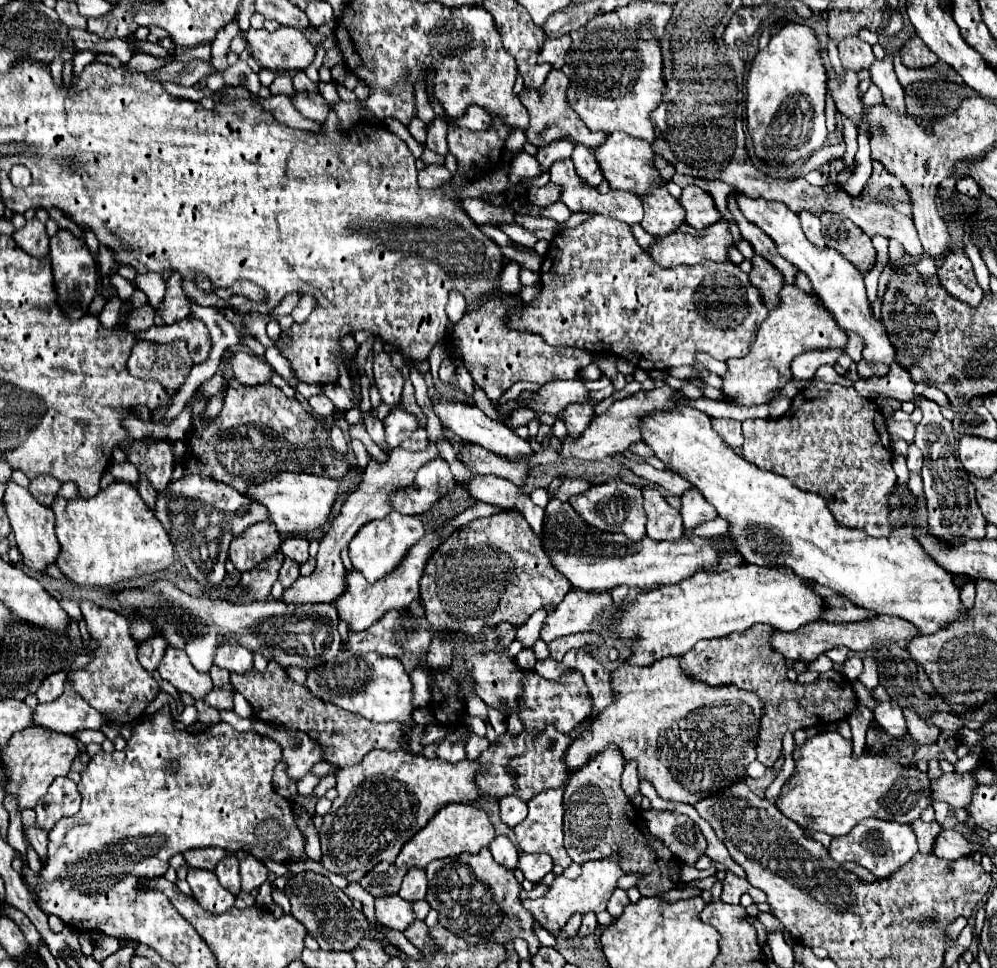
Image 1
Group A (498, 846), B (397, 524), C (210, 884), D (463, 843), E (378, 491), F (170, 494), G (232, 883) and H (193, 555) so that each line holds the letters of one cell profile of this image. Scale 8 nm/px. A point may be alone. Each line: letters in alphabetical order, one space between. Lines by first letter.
A
B
C
D
E
F H
G

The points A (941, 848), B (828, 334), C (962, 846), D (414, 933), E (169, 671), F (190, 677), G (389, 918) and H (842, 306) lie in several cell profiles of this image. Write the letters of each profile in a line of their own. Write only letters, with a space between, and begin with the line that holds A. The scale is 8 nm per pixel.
A C
B
D
E F
G
H

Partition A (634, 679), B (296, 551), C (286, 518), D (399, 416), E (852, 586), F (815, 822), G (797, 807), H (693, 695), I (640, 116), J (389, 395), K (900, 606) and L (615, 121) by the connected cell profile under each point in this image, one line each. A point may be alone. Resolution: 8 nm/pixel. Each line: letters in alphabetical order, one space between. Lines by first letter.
A H
B
C
D
E K
F G
I L
J

